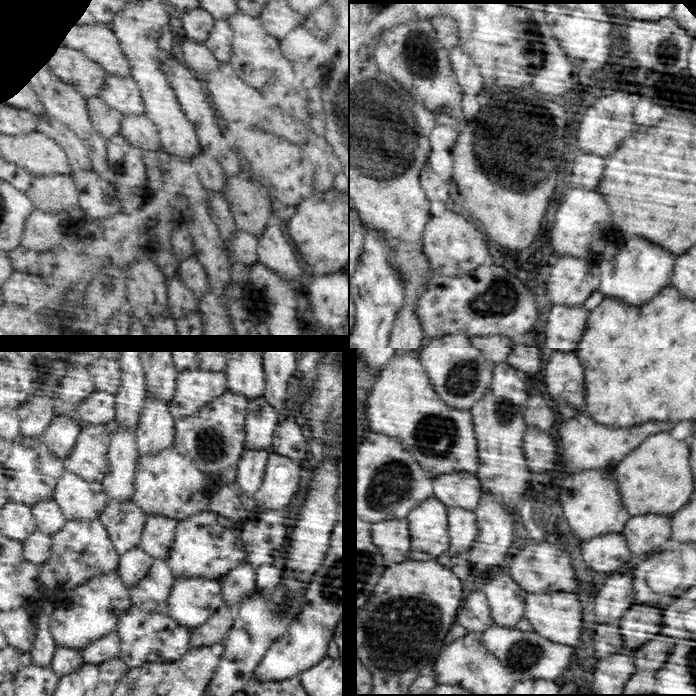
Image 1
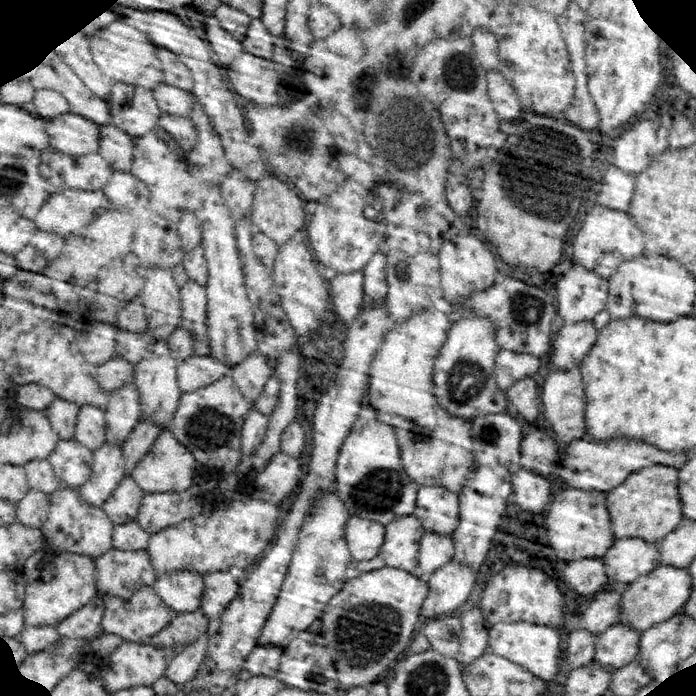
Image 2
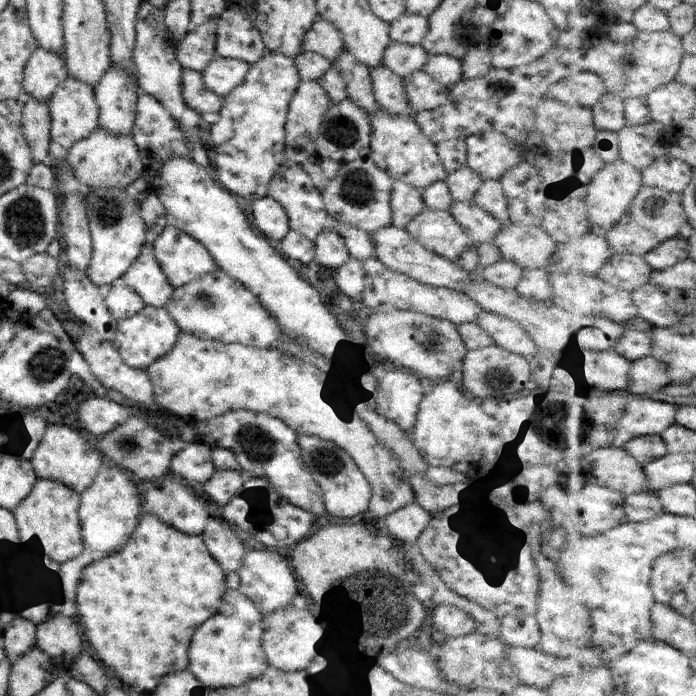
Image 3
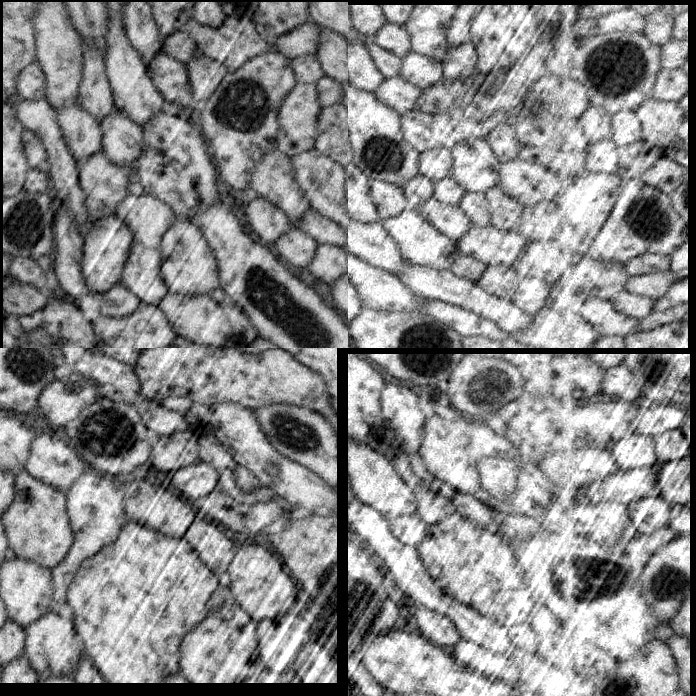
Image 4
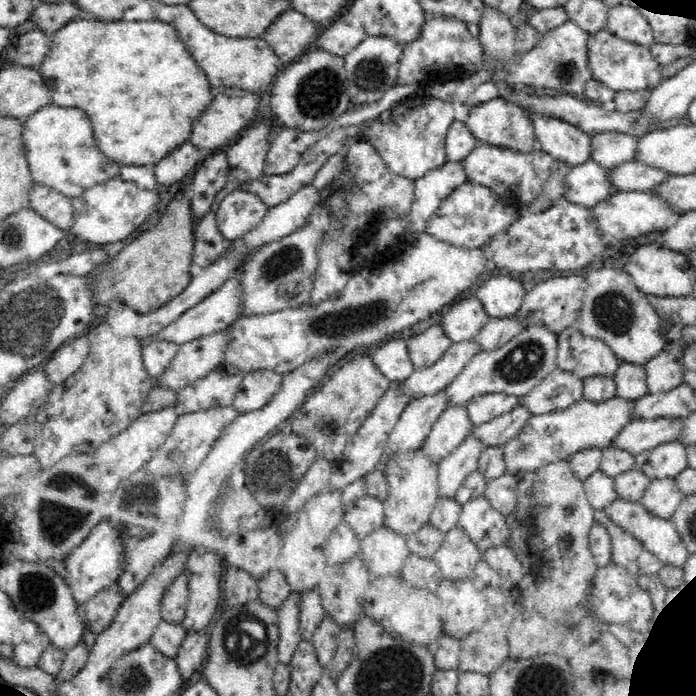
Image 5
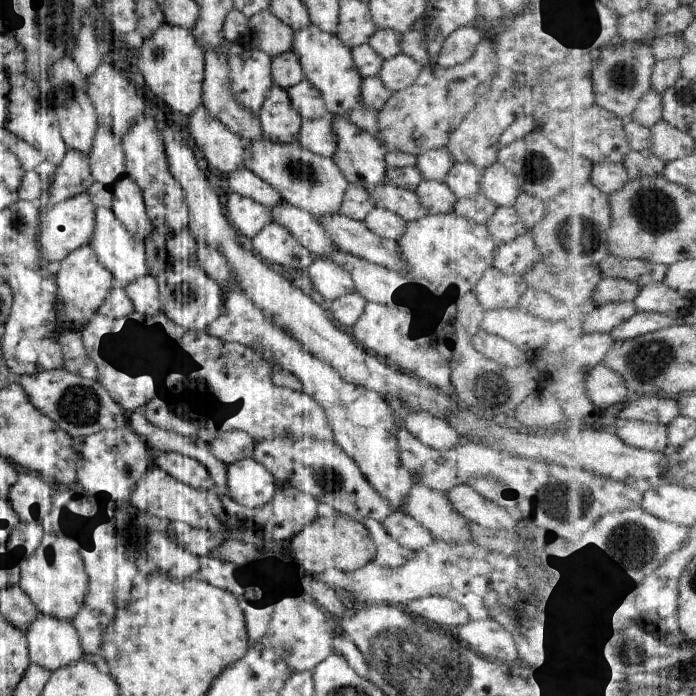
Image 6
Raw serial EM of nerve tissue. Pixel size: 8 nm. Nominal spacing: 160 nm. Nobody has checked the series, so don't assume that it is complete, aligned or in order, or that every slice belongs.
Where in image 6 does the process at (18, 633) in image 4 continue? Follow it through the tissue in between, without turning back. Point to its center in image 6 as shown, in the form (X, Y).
(27, 694)

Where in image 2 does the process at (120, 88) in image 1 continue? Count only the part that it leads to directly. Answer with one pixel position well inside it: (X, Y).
(170, 99)

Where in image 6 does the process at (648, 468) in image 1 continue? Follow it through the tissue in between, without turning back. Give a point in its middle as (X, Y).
(54, 578)

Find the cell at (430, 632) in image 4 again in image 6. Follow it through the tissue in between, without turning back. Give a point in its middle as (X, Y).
(446, 613)

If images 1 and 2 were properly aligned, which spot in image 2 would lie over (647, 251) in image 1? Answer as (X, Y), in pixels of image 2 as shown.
(655, 285)

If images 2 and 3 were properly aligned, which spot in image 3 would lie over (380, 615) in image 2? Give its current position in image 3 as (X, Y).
(110, 223)

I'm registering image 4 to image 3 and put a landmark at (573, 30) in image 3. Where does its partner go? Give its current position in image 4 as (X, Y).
(565, 34)

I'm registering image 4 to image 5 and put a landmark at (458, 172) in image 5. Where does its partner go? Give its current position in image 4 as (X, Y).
(149, 295)

